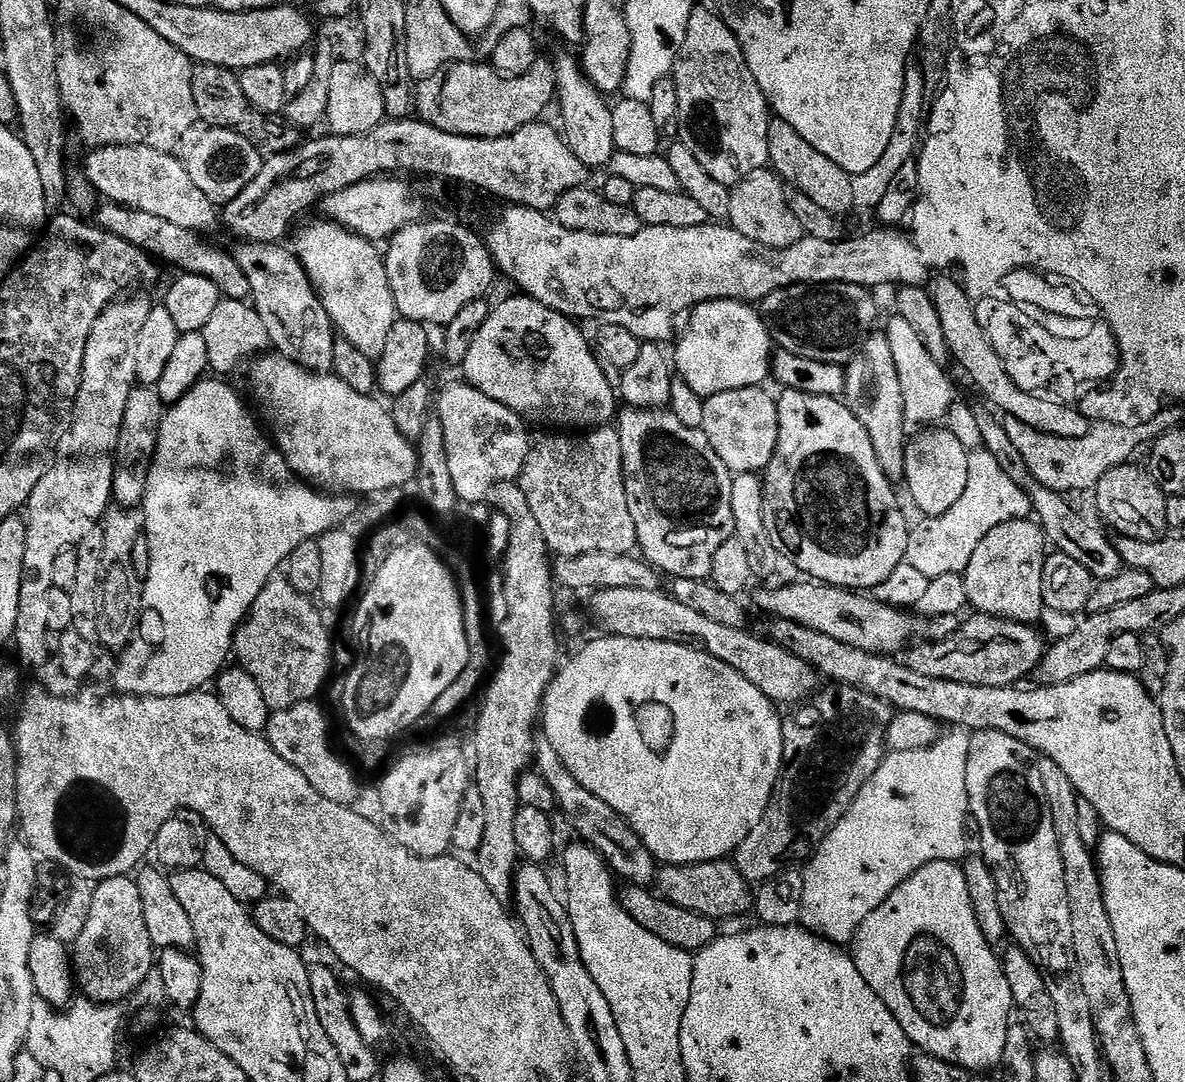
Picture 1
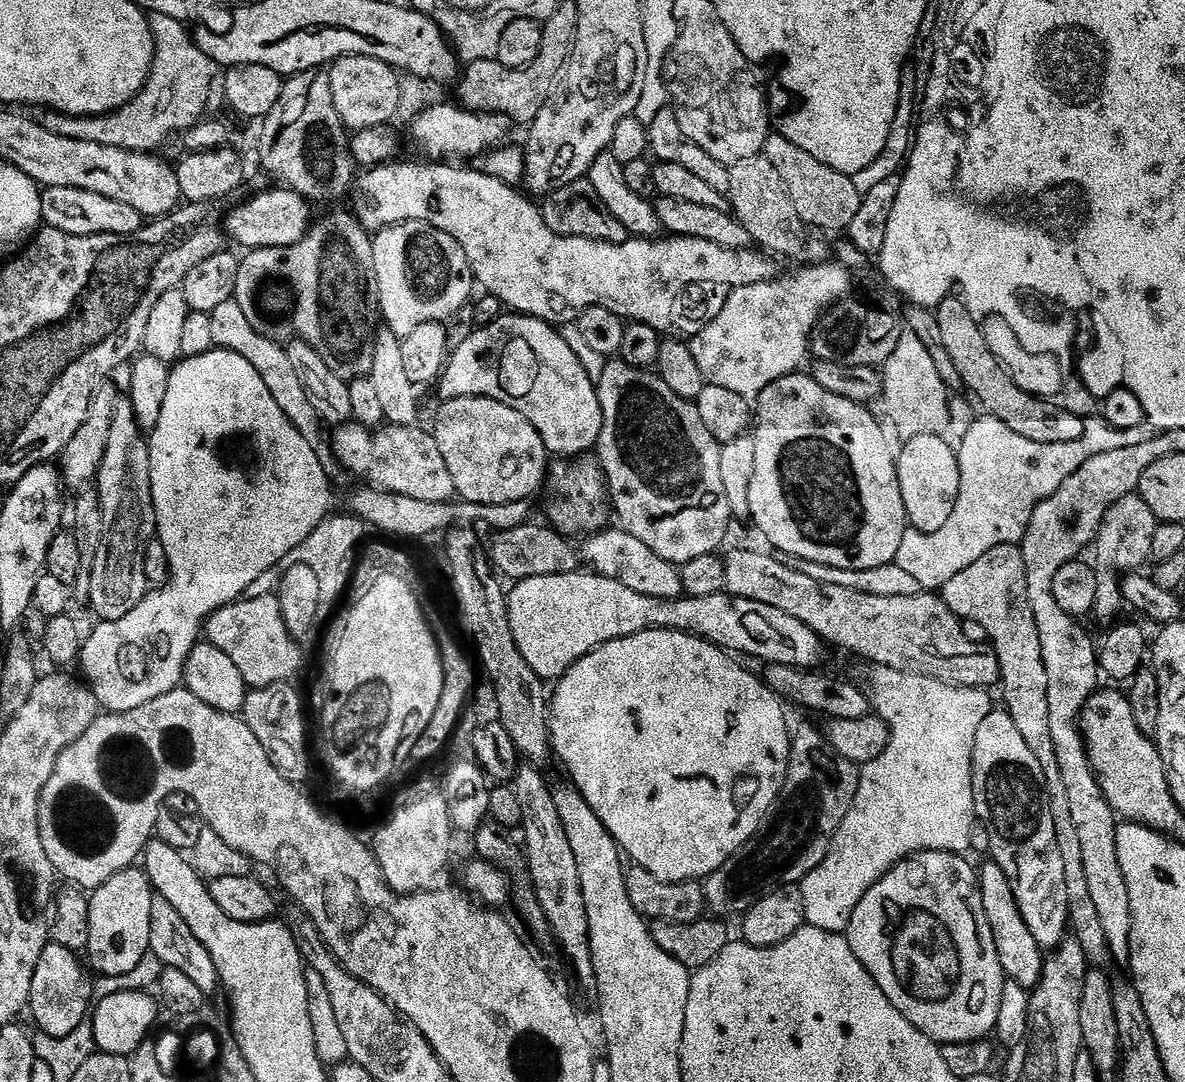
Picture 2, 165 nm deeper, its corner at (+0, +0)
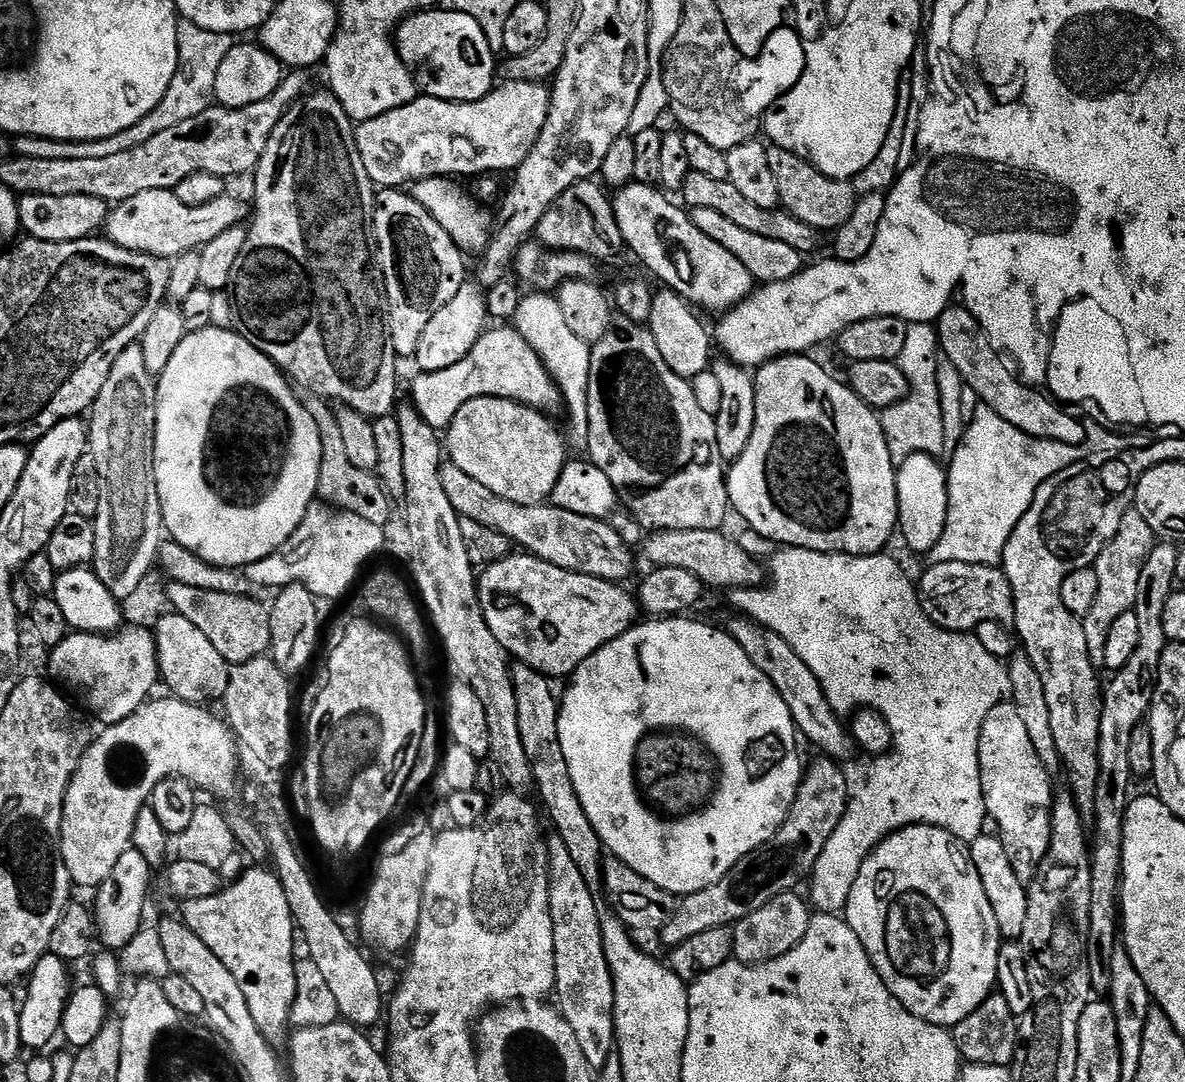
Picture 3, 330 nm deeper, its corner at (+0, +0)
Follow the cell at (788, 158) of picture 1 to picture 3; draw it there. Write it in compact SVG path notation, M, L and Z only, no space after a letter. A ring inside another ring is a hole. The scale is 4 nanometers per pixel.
M775 146L768 148L768 157L770 171L774 173L774 182L778 182L778 194L783 211L798 218L798 222L806 222L806 226L821 233L831 233L840 228L842 222L850 218L850 214L854 214L858 193L849 181L830 178L818 171L813 164L808 164L794 153Z

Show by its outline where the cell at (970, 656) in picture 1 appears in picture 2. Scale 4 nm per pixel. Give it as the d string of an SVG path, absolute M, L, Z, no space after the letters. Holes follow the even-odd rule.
M729 551L726 559L723 561L724 566L724 587L734 597L747 598L754 602L765 603L766 606L777 607L778 610L785 611L786 614L793 615L800 622L805 622L806 626L810 626L812 630L820 637L827 645L832 644L852 652L866 660L867 663L876 665L877 667L898 670L904 673L914 673L916 676L934 678L938 682L946 682L953 684L959 688L982 688L985 690L991 689L991 684L994 685L1000 678L1000 659L996 656L996 649L989 646L987 643L979 644L978 642L970 642L965 639L959 639L958 642L938 642L938 632L956 632L959 633L962 628L962 621L960 617L955 616L950 610L950 606L946 606L946 602L939 595L936 594L921 594L914 596L898 596L898 597L884 597L874 596L860 591L855 591L850 588L843 588L843 586L832 586L832 584L824 584L817 582L799 572L791 570L783 564L776 562L774 556L763 556L755 553L742 551Z

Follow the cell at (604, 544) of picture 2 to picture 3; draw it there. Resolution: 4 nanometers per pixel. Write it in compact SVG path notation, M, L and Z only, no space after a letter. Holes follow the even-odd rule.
M451 462L443 463L440 473L443 489L461 519L479 522L498 531L511 543L520 544L529 555L550 562L559 569L619 584L629 578L634 568L632 554L623 538L610 526L611 523L573 514L551 504L532 507L509 502L487 490L482 482L475 481Z

